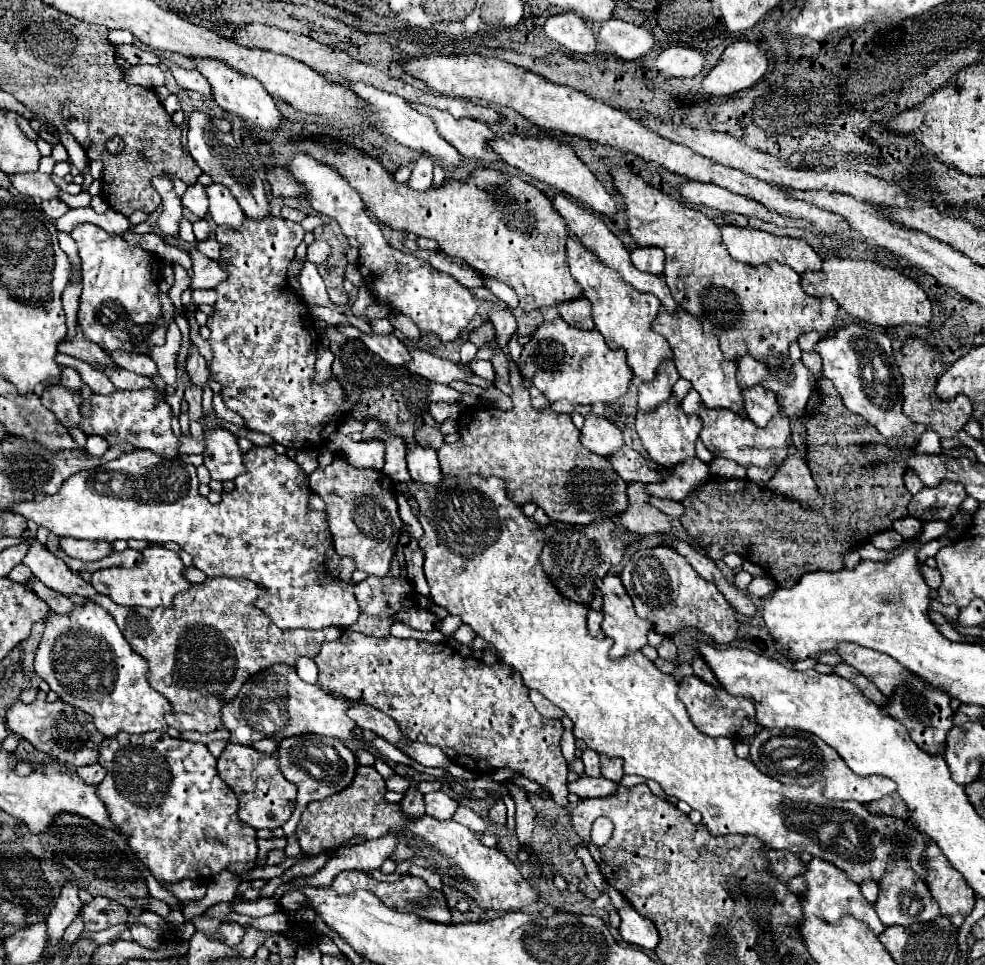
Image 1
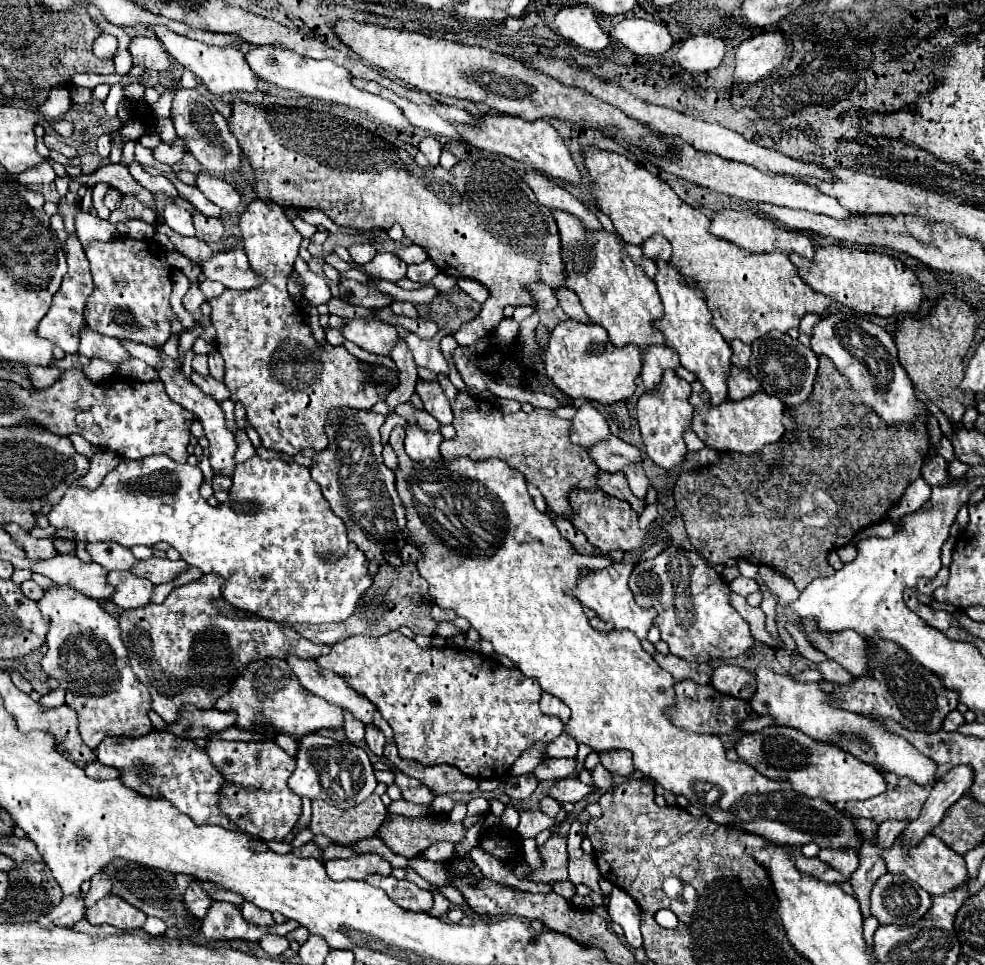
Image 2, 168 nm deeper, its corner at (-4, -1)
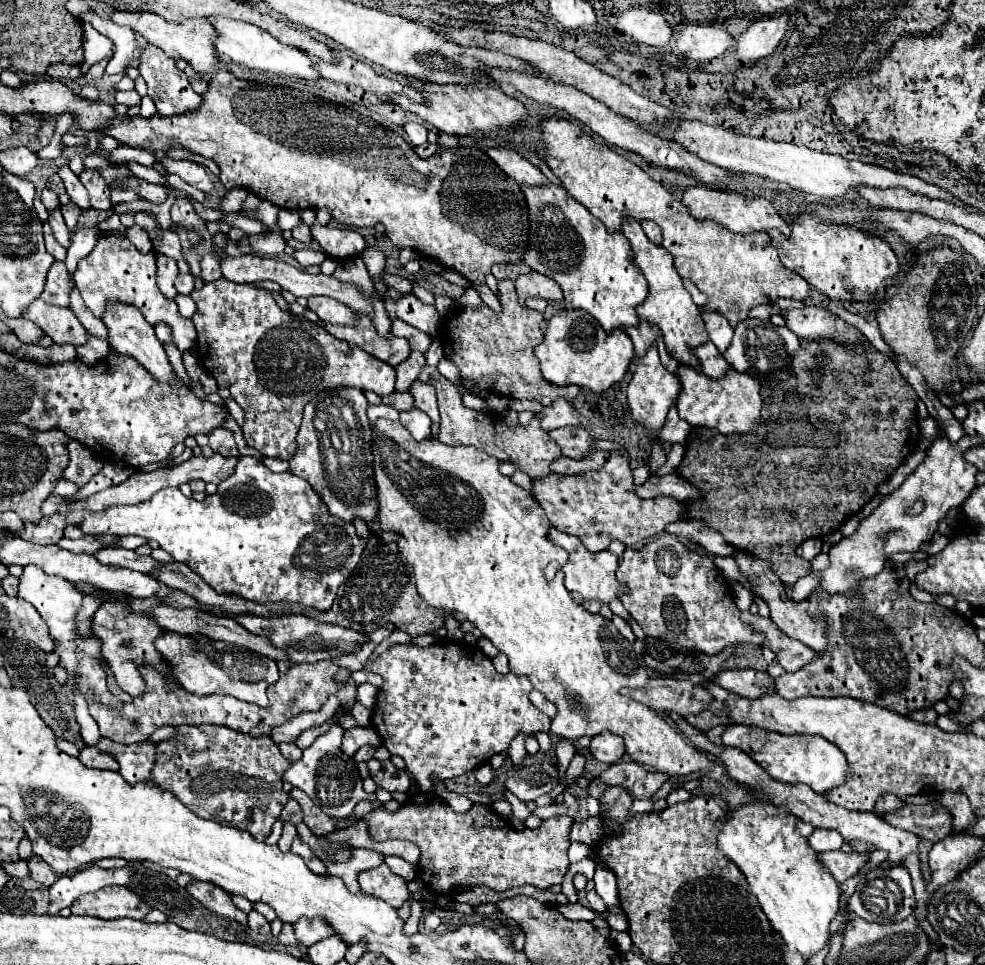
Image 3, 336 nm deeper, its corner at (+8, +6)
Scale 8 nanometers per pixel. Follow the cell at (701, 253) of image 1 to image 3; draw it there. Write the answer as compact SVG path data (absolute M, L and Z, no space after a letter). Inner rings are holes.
M550 117L542 123L542 127L542 139L548 149L546 163L562 181L564 189L594 217L598 217L608 231L622 231L624 217L654 221L662 229L662 245L674 257L674 267L680 277L690 279L708 297L708 303L700 307L702 311L716 311L724 315L732 327L736 327L740 321L748 319L750 309L756 305L776 303L778 297L792 297L800 301L808 297L810 285L780 263L776 249L770 245L768 233L760 231L752 235L736 235L718 223L698 221L690 215L682 201L674 199L638 165L620 157L604 143L596 143L568 119Z

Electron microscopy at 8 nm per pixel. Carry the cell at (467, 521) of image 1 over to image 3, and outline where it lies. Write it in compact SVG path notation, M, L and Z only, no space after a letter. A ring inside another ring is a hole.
M390 419L376 421L372 453L380 525L384 531L400 535L398 549L414 569L420 597L436 609L466 615L498 651L508 655L510 671L514 675L526 675L532 687L558 707L558 715L552 719L552 735L574 741L584 735L596 737L602 731L610 731L624 739L626 755L632 761L666 775L696 777L698 789L704 795L720 799L728 811L760 801L760 795L752 787L732 779L724 763L710 761L704 751L690 745L666 717L620 693L622 687L644 687L644 683L648 683L648 673L644 673L644 667L638 663L632 643L618 633L610 619L588 613L582 605L572 601L572 595L564 586L563 573L546 581L544 567L550 561L563 566L568 561L568 553L548 539L550 523L544 509L528 491L500 473L496 457L472 445L448 447L434 437L416 443L400 423Z

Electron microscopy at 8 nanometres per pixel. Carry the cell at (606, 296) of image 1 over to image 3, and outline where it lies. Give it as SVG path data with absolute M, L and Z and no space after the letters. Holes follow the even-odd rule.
M522 185L530 207L530 247L524 263L536 273L554 279L572 309L588 311L604 331L636 327L636 307L648 297L648 283L632 261L632 249L622 233L610 233L584 205L574 201L564 187Z

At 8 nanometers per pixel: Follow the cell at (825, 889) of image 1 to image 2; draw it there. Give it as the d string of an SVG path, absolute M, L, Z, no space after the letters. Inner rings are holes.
M826 848L826 850L820 850L818 858L822 862L826 862L828 866L840 870L846 878L850 878L858 866L858 854L854 850L830 850L830 848Z

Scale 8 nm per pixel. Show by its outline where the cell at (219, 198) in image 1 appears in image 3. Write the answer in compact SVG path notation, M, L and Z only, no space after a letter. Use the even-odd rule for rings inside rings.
M162 157L162 165L166 167L168 173L180 175L192 187L196 187L204 193L212 193L214 183L212 183L212 179L208 177L208 173L202 165L198 165L194 161L176 161L176 159L170 159L170 157Z

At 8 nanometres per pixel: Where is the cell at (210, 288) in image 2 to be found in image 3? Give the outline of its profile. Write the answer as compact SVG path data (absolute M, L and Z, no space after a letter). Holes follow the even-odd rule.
M204 255L202 261L200 261L200 267L202 267L202 281L204 281L204 283L218 281L218 279L222 277L222 271L220 271L220 265L218 265L218 259L212 257L212 255Z

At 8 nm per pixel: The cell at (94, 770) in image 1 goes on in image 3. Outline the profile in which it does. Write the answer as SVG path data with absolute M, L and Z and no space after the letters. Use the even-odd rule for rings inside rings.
M84 747L78 755L80 763L84 763L86 767L94 767L94 769L110 769L110 771L118 771L118 763L112 755L106 755L102 751L98 751L96 747Z

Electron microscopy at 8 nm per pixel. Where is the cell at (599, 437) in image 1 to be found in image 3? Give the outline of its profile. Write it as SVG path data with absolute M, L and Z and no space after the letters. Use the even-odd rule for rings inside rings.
M556 399L550 407L544 407L544 411L540 411L538 415L540 415L540 425L546 431L580 425L578 409L566 399Z

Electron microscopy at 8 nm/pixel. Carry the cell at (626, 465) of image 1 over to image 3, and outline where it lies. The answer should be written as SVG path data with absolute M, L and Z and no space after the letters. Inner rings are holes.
M564 427L550 431L550 439L554 439L562 453L570 459L584 459L592 451L592 445L598 441L584 427Z

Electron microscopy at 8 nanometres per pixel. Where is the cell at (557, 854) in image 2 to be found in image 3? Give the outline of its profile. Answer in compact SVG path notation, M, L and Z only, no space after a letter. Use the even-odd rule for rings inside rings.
M414 793L398 811L376 809L364 817L364 823L374 841L406 839L416 843L420 847L418 877L436 895L452 895L456 889L450 887L476 885L488 885L494 891L506 891L526 883L548 889L550 885L562 883L570 865L568 847L574 821L568 815L551 817L538 829L516 831L506 817L482 803L474 803L468 813L456 813L434 793Z

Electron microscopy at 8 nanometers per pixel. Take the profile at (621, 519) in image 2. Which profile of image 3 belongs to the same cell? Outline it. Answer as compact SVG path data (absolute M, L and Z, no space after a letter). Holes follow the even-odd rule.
M616 451L610 453L608 463L598 471L588 471L580 477L552 473L534 481L534 497L546 511L550 523L564 533L576 535L588 551L604 551L612 541L634 545L642 539L654 537L664 525L676 521L682 509L672 497L636 497L630 465Z

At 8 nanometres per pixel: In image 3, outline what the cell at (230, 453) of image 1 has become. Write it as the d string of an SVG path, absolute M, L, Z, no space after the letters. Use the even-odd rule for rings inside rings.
M108 303L108 309L104 313L104 323L106 323L108 331L110 331L110 345L112 345L112 349L116 349L122 355L128 355L128 357L136 359L160 383L180 381L180 377L176 375L174 367L170 365L170 361L166 357L164 345L154 335L154 327L142 317L142 313L136 307L124 305L124 303Z

